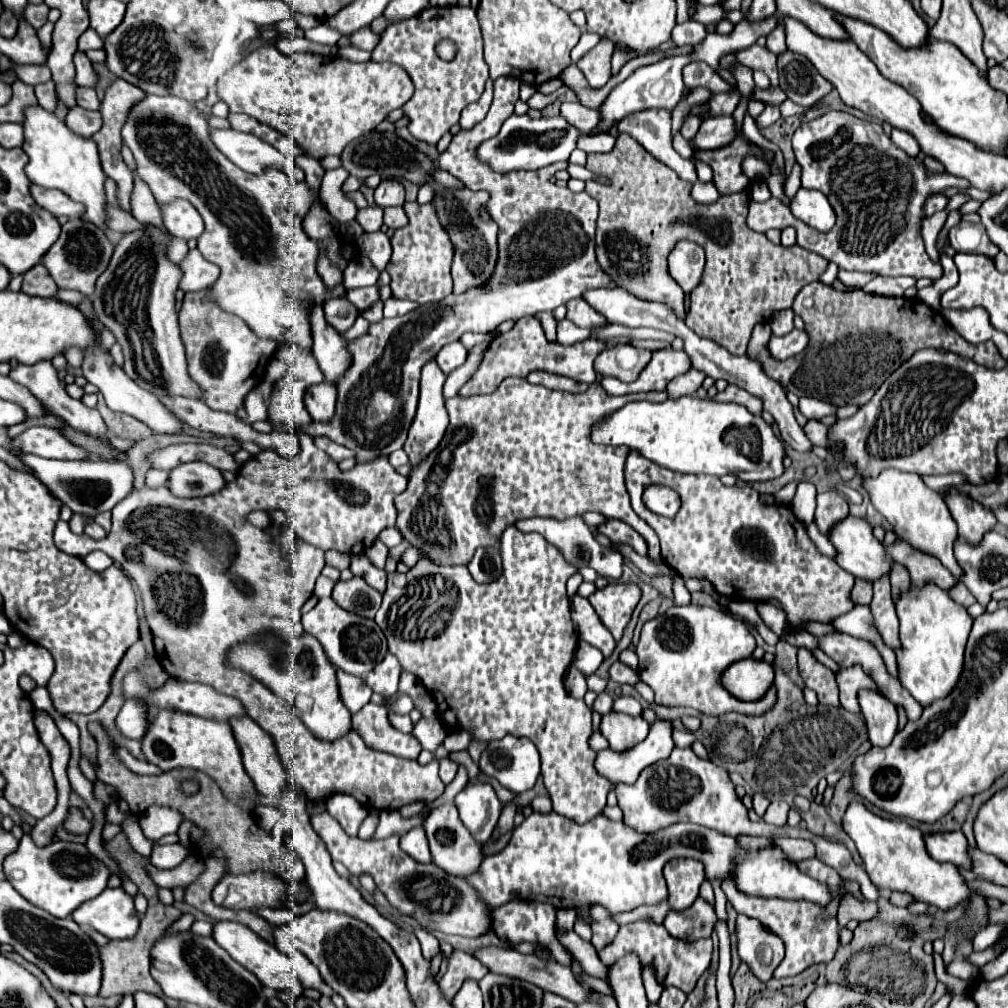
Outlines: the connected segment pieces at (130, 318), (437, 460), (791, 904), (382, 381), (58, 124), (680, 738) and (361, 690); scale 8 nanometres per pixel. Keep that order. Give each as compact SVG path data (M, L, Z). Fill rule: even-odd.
M145 224L143 230L123 234L115 244L115 252L107 270L97 278L93 310L97 320L113 332L123 348L125 374L141 388L155 396L183 396L201 400L201 386L187 374L185 348L179 338L175 292L181 282L179 264L167 258L169 232L155 224Z
M509 376L505 378L499 388L491 394L479 394L479 396L469 396L469 398L461 398L461 396L455 396L455 398L449 398L445 402L445 408L449 412L449 428L441 440L441 444L417 466L417 468L411 468L411 474L409 474L409 486L405 490L405 494L399 494L395 498L395 506L397 506L397 512L399 512L399 518L397 518L397 528L401 530L403 538L407 538L415 548L419 548L429 560L437 562L437 564L449 564L449 566L457 566L457 564L467 564L471 558L473 558L473 552L479 548L479 546L497 546L499 544L499 538L503 534L503 530L507 526L511 526L513 522L521 520L521 518L531 518L531 516L553 516L553 518L567 518L567 516L579 516L587 510L591 512L599 512L599 514L605 514L607 518L619 518L623 522L627 522L629 526L633 526L649 544L649 558L659 558L659 542L657 542L657 534L653 534L653 530L649 526L645 526L645 522L641 522L641 518L637 518L637 514L633 514L633 508L629 504L629 494L625 490L625 482L623 482L623 464L625 464L625 458L629 454L629 448L623 448L623 446L601 446L601 444L593 444L589 442L589 430L591 430L591 424L597 422L599 418L603 418L605 414L625 406L627 402L631 400L651 400L651 402L665 402L669 396L667 392L639 392L639 394L631 394L631 396L609 396L605 394L605 388L595 380L589 384L589 388L581 394L569 394L569 392L563 392L563 390L549 390L541 384L531 384L527 382L527 378L517 378L517 376Z
M725 878L721 888L727 900L733 904L733 908L739 914L757 918L763 926L773 930L773 934L777 934L785 942L785 958L781 960L781 966L777 966L777 972L773 972L773 978L787 978L787 976L799 974L807 966L829 962L835 956L835 950L839 946L839 926L837 926L839 904L837 902L829 902L829 906L817 906L817 902L805 902L805 900L753 898L753 896L741 894L733 878Z
M497 78L495 80L495 96L493 104L477 126L471 130L461 130L453 136L449 148L439 156L439 166L457 176L467 188L471 190L487 190L491 194L487 208L491 218L499 224L499 256L493 274L485 282L485 286L469 288L465 294L449 294L441 302L429 302L419 306L417 310L407 312L405 316L397 318L383 318L377 324L371 324L369 332L353 342L349 342L349 350L353 354L353 364L347 370L347 374L337 384L337 410L335 418L329 424L317 424L311 422L305 426L305 432L311 436L325 434L333 442L343 444L355 452L355 462L373 462L373 458L379 458L381 454L389 456L391 452L403 448L407 440L407 430L415 418L417 410L417 398L419 398L419 378L421 378L421 366L429 362L429 358L437 356L437 350L441 350L445 344L455 342L465 332L493 332L501 322L505 320L519 320L523 316L533 316L537 312L553 312L557 306L567 304L571 298L579 298L585 290L605 286L613 288L615 284L611 278L601 270L595 258L595 220L597 220L597 202L589 194L575 194L567 188L559 188L549 178L557 170L567 168L569 162L555 162L539 170L513 170L507 174L497 174L489 166L481 164L475 158L475 146L481 140L487 140L497 134L501 124L513 114L513 106L519 100L519 86L521 82L517 78Z
M33 106L25 110L25 142L23 150L29 156L29 162L25 166L25 174L33 184L55 188L73 198L75 202L85 206L85 212L81 214L81 220L93 222L101 230L107 230L107 198L105 198L105 172L99 162L97 146L91 138L81 138L73 134L63 120L59 120L55 114L45 112L41 106Z
M675 730L673 732L673 740L675 740L675 744L679 746L679 748L689 748L697 738L695 738L695 734L693 732L689 732L689 730Z
M337 670L337 682L339 682L341 700L351 714L359 712L369 702L371 694L373 694L373 690L365 684L363 678L353 676L353 674L345 674L343 670Z

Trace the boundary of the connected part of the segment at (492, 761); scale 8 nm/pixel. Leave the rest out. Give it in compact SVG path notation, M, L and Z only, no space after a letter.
M505 736L483 750L479 770L519 794L533 788L539 776L539 752L527 738Z

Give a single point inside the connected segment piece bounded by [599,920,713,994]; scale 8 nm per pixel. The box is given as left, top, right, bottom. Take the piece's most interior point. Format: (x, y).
(679, 964)

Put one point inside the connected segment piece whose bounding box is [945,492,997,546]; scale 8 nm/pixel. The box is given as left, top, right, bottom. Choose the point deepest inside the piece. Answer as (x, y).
(974, 520)

